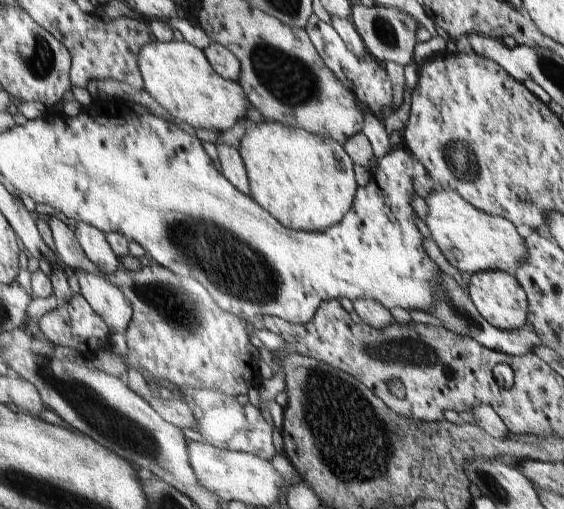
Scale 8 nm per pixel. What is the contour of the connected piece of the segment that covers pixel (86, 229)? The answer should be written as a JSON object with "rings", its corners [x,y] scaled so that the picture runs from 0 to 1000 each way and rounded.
{"rings":[[[133,436],[129,456],[137,464],[140,483],[154,499],[154,507],[168,523],[176,523],[179,534],[200,538],[207,527],[215,527],[211,523],[211,507],[197,495],[197,487],[193,487],[193,479],[186,472],[186,460],[179,452],[172,452],[168,444],[151,440],[151,436]]]}

